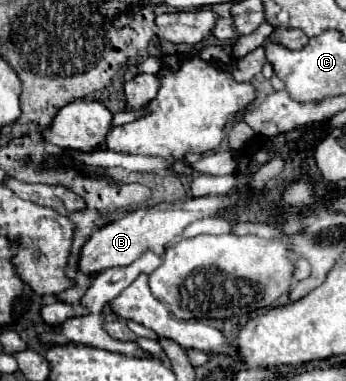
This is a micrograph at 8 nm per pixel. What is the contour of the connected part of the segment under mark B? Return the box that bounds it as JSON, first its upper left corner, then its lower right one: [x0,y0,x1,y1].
[79,191,243,275]

